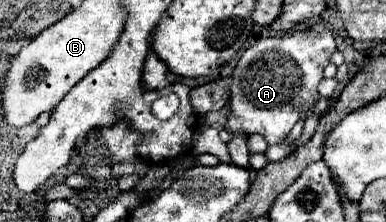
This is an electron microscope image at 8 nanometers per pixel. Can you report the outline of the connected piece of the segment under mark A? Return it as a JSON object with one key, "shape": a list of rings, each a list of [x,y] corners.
{"shape":[[[317,25],[303,33],[257,39],[255,45],[245,49],[233,71],[227,127],[233,133],[259,133],[269,145],[285,139],[299,119],[311,115],[317,101],[317,85],[335,49],[337,45],[327,25]]]}

